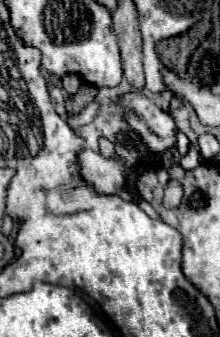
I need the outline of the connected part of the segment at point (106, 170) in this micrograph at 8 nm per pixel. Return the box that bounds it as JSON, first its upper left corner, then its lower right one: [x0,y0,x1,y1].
[78,148,126,194]

